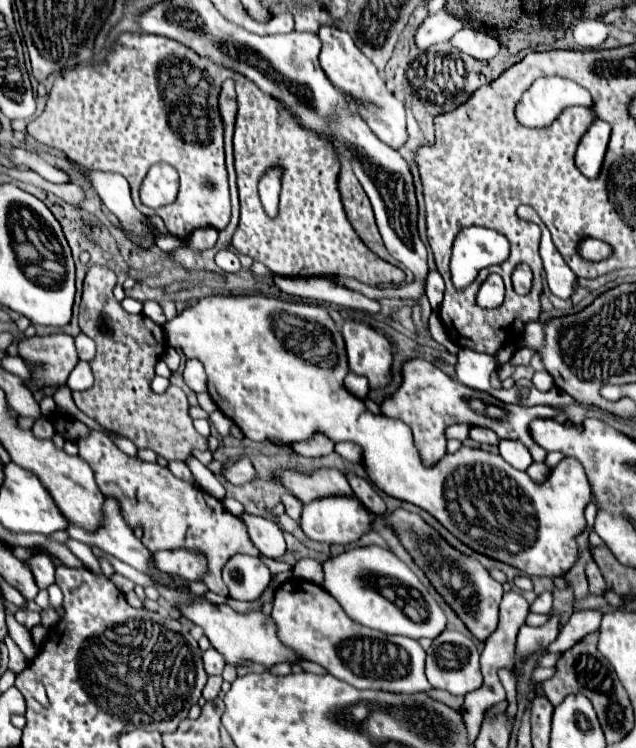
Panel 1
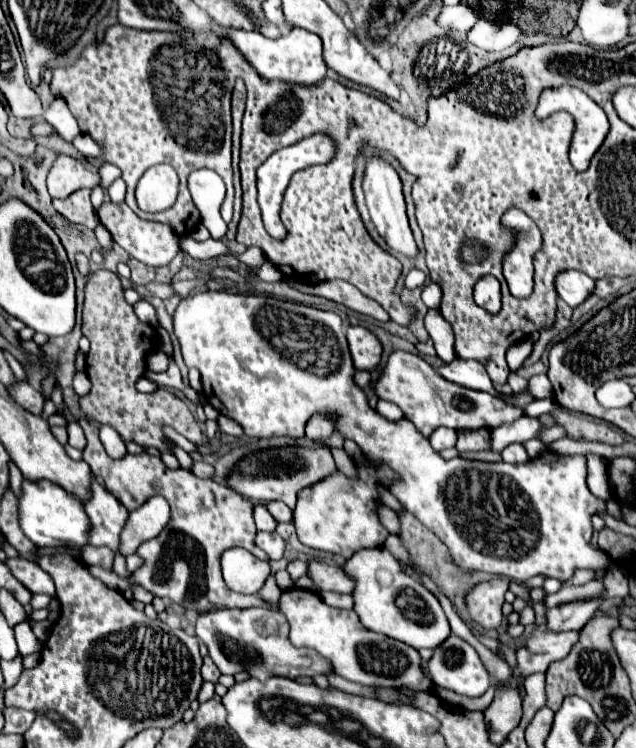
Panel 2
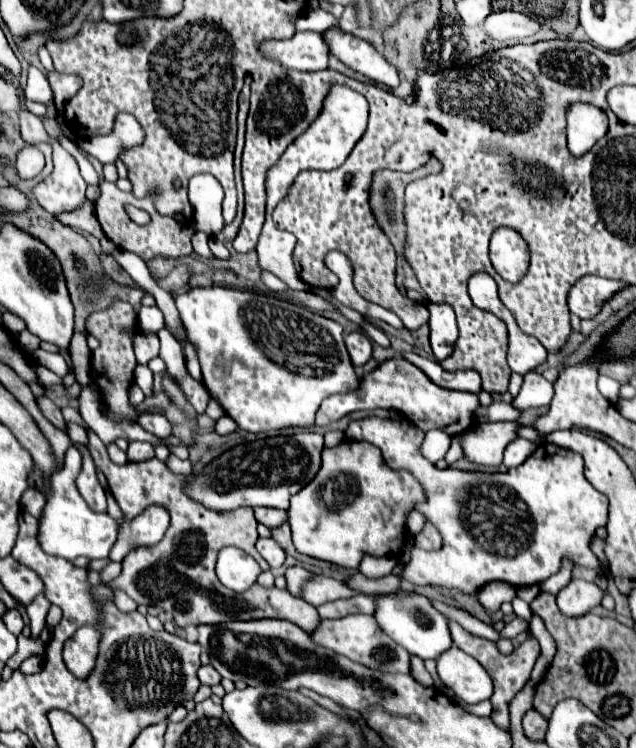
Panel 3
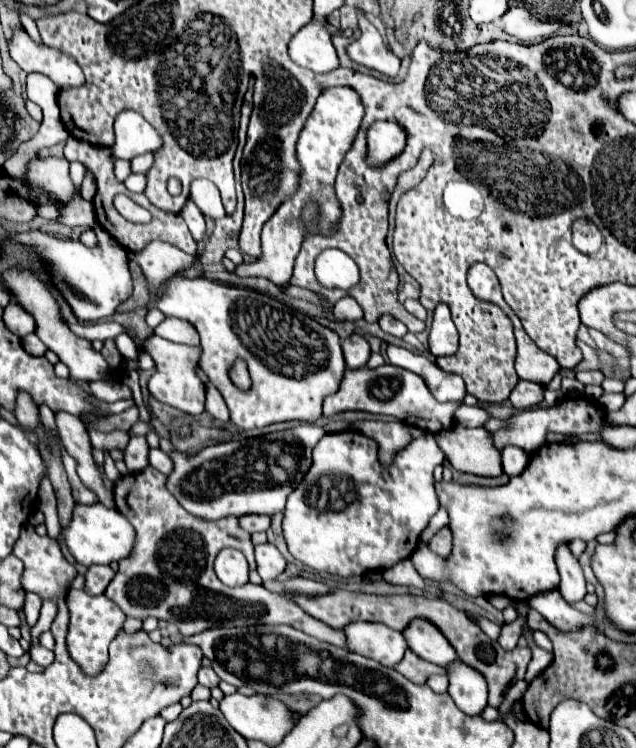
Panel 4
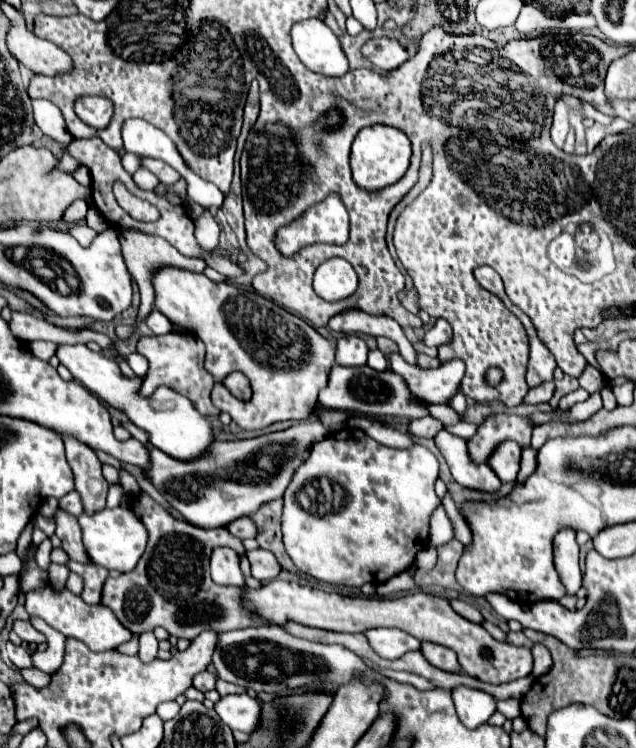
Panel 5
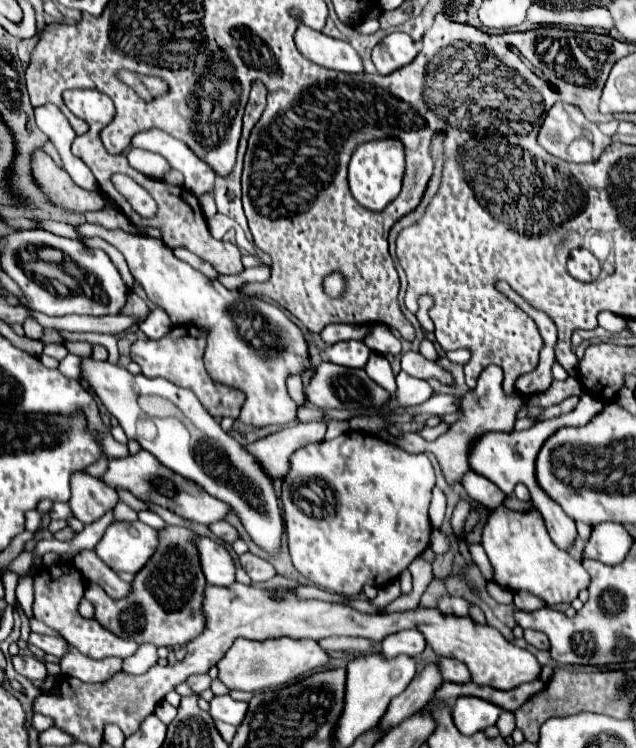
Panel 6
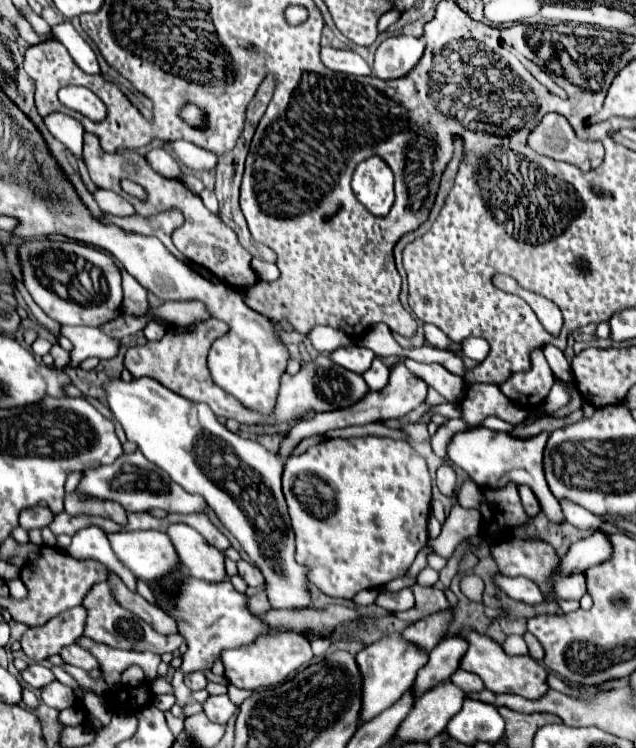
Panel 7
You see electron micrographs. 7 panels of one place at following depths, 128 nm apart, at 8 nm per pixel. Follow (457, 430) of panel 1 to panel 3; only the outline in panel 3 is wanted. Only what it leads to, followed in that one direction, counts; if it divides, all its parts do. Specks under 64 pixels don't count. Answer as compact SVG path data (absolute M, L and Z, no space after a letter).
M432 430L432 432L426 432L420 452L422 452L422 456L426 456L430 462L436 464L440 458L446 456L448 448L450 448L450 436L446 432Z

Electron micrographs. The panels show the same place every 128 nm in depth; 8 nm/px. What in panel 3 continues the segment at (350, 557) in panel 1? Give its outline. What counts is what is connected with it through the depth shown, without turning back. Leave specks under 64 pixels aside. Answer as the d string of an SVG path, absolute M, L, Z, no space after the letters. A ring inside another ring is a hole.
M364 556L358 570L366 578L378 580L378 578L384 578L384 576L392 574L394 566L396 566L396 558L392 558L392 556ZM390 592L390 594L378 594L374 596L374 620L380 626L384 634L388 634L396 644L404 646L410 654L426 658L438 658L440 652L448 650L452 646L450 630L448 630L448 618L434 608L434 604L418 594L418 592Z

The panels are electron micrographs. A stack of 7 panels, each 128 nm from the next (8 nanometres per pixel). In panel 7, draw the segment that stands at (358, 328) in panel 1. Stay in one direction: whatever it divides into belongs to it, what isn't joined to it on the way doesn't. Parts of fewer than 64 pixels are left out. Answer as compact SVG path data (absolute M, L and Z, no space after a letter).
M350 344L350 346L342 346L342 348L334 350L330 354L330 358L342 368L348 368L352 372L364 374L370 368L370 364L372 364L374 352L370 348L364 348L364 346L358 346L358 344Z

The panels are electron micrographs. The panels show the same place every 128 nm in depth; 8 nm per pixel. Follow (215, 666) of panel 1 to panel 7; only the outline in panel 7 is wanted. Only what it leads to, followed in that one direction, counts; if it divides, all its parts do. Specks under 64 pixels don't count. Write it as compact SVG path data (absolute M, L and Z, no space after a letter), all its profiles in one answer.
M192 672L192 674L186 674L184 676L184 682L188 684L190 690L202 690L206 688L206 674L204 672Z

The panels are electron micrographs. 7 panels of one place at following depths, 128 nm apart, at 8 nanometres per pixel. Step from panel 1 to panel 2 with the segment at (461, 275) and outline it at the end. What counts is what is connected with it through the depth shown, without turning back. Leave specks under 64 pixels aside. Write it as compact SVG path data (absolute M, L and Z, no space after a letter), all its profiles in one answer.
M464 240L460 248L460 260L464 264L478 264L488 258L488 246L480 240Z

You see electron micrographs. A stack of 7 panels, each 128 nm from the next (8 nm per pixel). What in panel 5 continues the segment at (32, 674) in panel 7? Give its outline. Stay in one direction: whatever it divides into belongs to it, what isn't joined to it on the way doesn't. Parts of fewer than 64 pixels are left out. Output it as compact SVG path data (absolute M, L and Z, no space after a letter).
M8 642L8 652L10 652L10 660L16 668L30 668L32 662L30 662L30 652L22 646L14 646L12 642Z

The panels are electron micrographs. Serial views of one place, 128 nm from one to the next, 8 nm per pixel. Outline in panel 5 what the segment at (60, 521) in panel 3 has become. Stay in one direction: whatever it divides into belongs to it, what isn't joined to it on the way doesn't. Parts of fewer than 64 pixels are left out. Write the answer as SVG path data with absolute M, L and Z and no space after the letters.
M104 508L100 512L94 514L82 514L78 518L80 526L82 526L82 542L86 548L88 558L98 564L104 566L106 570L118 570L118 572L128 572L132 570L144 548L146 548L146 540L148 540L148 532L144 528L144 524L140 524L140 520L136 520L136 516L132 516L132 512L128 508Z

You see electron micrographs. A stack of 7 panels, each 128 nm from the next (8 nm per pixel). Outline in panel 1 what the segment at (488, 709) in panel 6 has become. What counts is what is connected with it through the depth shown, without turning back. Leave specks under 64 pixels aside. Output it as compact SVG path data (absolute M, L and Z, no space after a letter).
M444 630L438 638L434 638L432 646L428 648L426 654L426 678L432 684L432 688L440 688L440 690L448 690L450 694L468 694L476 688L480 688L480 664L478 664L478 650L474 646L474 642L454 630Z

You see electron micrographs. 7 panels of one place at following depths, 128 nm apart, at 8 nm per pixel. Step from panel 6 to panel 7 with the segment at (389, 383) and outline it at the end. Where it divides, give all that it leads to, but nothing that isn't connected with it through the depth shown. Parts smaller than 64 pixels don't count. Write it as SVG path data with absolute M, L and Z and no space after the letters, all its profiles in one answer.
M374 358L372 366L362 376L364 376L366 384L370 386L370 390L382 390L390 380L390 368L386 364L382 364L380 358Z

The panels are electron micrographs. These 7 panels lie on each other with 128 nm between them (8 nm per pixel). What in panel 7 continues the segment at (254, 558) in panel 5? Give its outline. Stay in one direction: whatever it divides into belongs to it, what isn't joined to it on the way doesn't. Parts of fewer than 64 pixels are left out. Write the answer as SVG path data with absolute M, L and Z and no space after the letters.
M238 560L238 572L240 572L240 576L244 576L248 586L262 586L264 584L264 576L262 576L260 568L256 568L252 562Z

